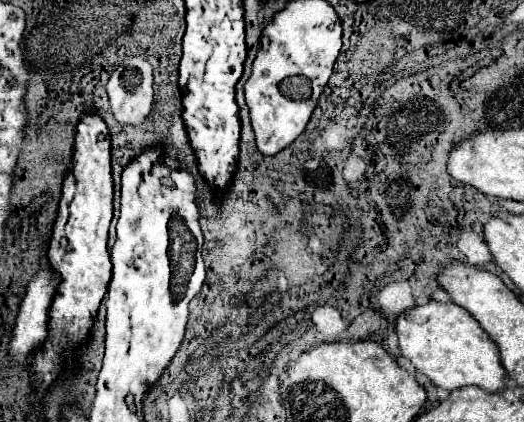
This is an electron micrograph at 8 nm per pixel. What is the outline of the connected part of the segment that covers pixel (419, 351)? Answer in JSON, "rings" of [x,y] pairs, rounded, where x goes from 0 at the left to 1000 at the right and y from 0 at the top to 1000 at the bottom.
{"rings":[[[819,713],[815,723],[796,723],[784,737],[765,742],[758,751],[754,784],[761,799],[765,841],[777,846],[788,870],[815,889],[834,917],[868,927],[906,912],[929,931],[964,922],[968,884],[956,865],[952,827],[891,732],[868,718]]]}

